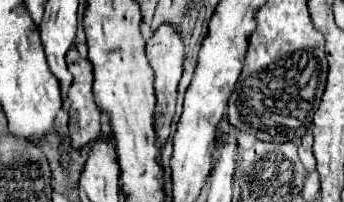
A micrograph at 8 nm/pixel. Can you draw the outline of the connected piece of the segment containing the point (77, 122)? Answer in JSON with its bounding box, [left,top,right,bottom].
[66,47,102,149]

